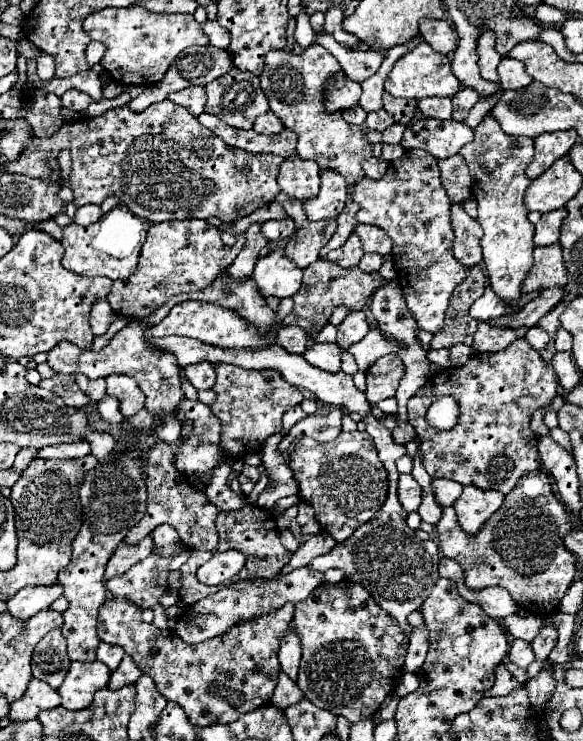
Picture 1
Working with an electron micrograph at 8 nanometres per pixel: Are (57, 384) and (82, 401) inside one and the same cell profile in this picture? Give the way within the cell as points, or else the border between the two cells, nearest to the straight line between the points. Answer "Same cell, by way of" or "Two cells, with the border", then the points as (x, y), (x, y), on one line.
Same cell, by way of (69, 394)

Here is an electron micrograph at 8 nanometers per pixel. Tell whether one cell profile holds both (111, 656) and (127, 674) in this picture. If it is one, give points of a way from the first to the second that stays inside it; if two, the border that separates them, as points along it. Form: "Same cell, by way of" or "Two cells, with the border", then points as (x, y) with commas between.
Two cells, with the border (111, 672), (115, 671), (120, 666), (120, 663), (122, 662), (122, 659), (124, 658), (125, 654)

